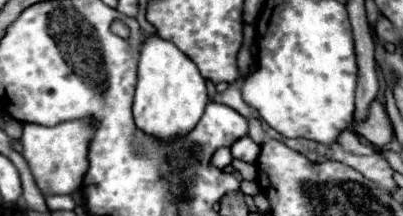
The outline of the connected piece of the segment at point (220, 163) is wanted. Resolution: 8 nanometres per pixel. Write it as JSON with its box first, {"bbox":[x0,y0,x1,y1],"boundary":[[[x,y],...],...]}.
{"bbox":[211,147,231,169],"boundary":[[[221,147],[221,149],[217,149],[215,153],[213,153],[213,157],[211,157],[211,165],[215,165],[215,167],[219,167],[219,169],[225,169],[229,163],[231,163],[231,153],[229,153],[229,149],[227,147]]]}

